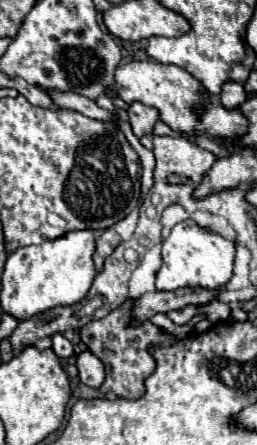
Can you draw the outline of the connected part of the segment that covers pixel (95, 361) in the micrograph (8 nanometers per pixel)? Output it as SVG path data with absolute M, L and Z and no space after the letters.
M89 350L81 352L77 356L77 368L79 368L79 380L83 384L87 384L91 388L99 388L101 386L101 382L105 378L105 370L103 370L101 360L93 352L89 352Z

